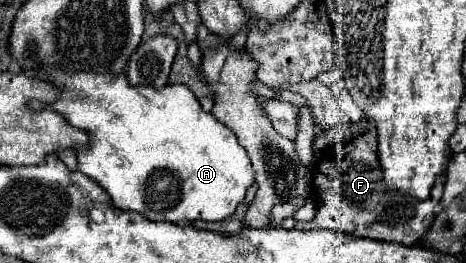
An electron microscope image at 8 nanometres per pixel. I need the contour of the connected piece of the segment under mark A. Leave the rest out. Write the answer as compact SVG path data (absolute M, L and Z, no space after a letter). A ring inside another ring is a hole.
M50 69L36 71L40 77L48 77L62 87L62 97L54 103L52 109L62 113L70 125L86 129L90 133L90 147L78 151L78 169L100 183L110 195L112 203L118 209L134 211L144 215L150 221L170 221L170 223L192 223L192 221L222 221L230 217L238 203L244 201L246 189L254 183L254 169L246 151L238 145L234 131L228 125L218 121L212 113L206 113L196 99L196 95L186 85L166 85L164 89L154 87L134 87L126 81L124 75L116 79L112 75L94 75L94 73L60 73ZM168 169L182 179L182 197L180 201L162 211L152 211L146 207L146 185L152 173Z

